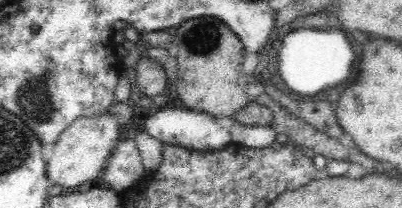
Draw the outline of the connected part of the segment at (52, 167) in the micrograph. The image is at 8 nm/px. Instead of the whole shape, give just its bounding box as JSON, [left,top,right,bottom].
[45,111,121,190]

